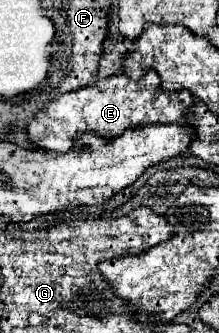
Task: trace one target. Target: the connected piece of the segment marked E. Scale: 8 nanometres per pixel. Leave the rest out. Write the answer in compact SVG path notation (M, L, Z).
M148 70L140 80L132 80L130 76L118 74L96 80L88 86L66 92L54 98L52 102L46 102L44 108L28 122L26 136L38 148L70 150L70 142L74 140L74 134L82 134L82 132L96 132L100 136L116 138L130 126L158 124L158 122L186 124L182 114L192 104L194 104L194 96L188 90L166 94L160 88L160 78L154 70Z

